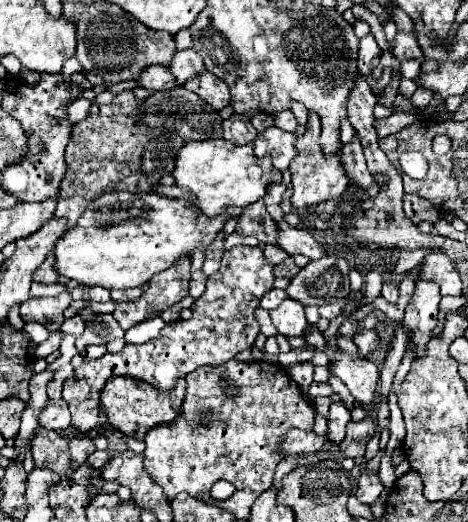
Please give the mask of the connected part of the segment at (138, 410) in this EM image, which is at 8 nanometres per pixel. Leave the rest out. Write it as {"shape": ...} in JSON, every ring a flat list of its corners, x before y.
{"shape":[[117,375,105,383,99,405,115,429,119,429,127,437,135,437,135,439,143,441,151,427,155,427,159,423,167,423,179,415,183,395,185,395,185,379,179,379,171,391,159,391,139,379]]}

